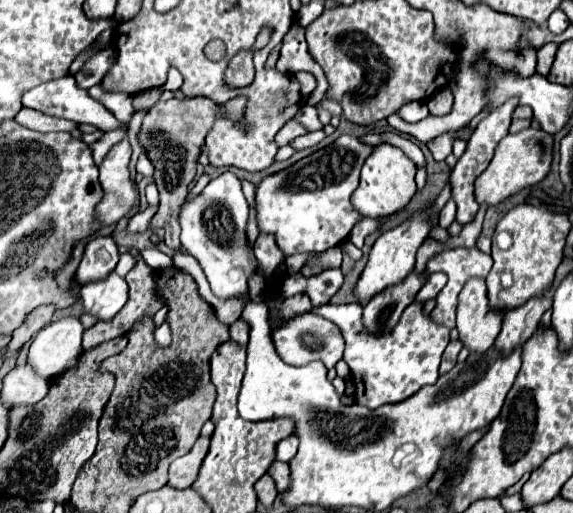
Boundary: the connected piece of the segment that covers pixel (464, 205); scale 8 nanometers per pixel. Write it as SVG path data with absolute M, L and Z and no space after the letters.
M509 98L509 102L503 102L501 106L497 106L497 110L491 110L487 118L483 118L475 130L475 134L471 136L471 140L467 142L467 150L465 154L457 160L453 172L451 172L451 184L453 184L453 200L457 202L457 222L461 224L469 224L477 210L479 210L479 204L475 200L475 194L473 194L473 182L477 180L477 176L489 166L491 158L493 158L493 152L497 148L497 144L501 142L503 136L509 134L509 124L511 124L511 114L515 110L519 102L513 102L513 98Z

